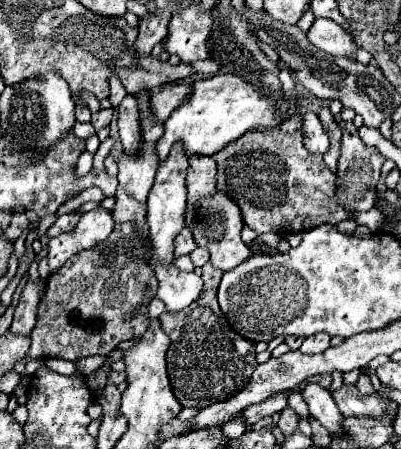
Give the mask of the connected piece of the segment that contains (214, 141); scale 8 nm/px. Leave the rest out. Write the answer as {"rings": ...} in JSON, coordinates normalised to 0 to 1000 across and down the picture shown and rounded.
{"rings":[[[534,165],[524,174],[484,183],[479,214],[439,249],[429,249],[419,272],[409,272],[414,290],[409,303],[389,316],[389,334],[399,356],[409,356],[419,347],[419,334],[439,316],[459,316],[469,347],[489,339],[529,347],[623,290],[698,281],[728,249],[728,241],[713,249],[693,249],[688,236],[648,209],[648,200],[584,165]]]}

